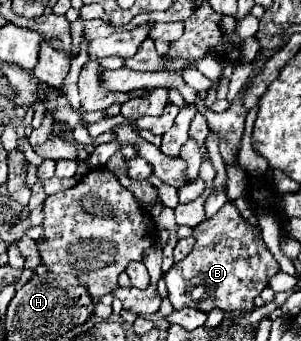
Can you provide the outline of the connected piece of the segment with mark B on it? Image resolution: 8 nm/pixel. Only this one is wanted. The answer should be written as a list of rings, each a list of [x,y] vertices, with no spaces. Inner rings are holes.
[[[225,203],[211,219],[193,229],[193,251],[163,275],[169,301],[175,309],[195,307],[209,313],[213,307],[223,311],[251,311],[253,299],[279,273],[279,263],[261,241],[259,233],[239,215],[233,203]],[[223,219],[223,221],[217,221]]]

